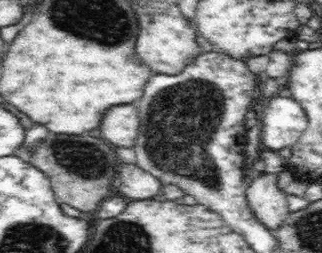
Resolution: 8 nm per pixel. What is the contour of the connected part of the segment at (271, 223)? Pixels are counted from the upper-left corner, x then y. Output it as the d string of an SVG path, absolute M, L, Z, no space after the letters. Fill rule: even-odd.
M262 172L247 188L247 199L253 214L270 231L283 223L290 213L287 195L278 185L278 174Z

